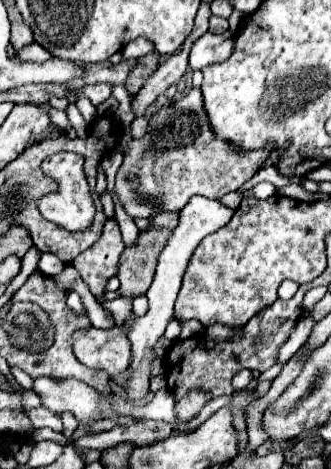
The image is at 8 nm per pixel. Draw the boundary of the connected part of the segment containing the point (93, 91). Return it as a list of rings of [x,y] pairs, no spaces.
[[[93,84],[93,86],[85,86],[81,90],[75,90],[71,94],[79,94],[83,92],[95,106],[99,106],[101,102],[104,102],[111,96],[111,85],[110,84]]]

